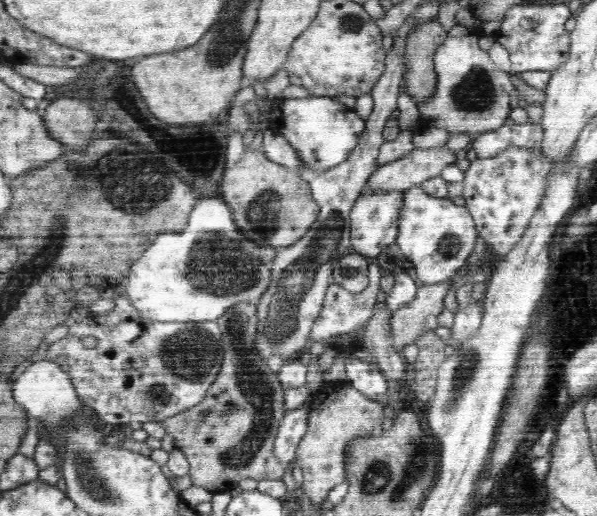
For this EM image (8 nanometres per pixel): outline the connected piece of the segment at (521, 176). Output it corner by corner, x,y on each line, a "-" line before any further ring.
522,147
506,149
492,158
477,158
470,163
462,182
465,208
475,223
478,235
490,244
490,252
496,258
504,259
504,256
515,248
515,244
527,232
531,219
535,216
539,204
543,202
542,196
546,194
546,176
550,174
550,170
550,157
546,157
539,149

